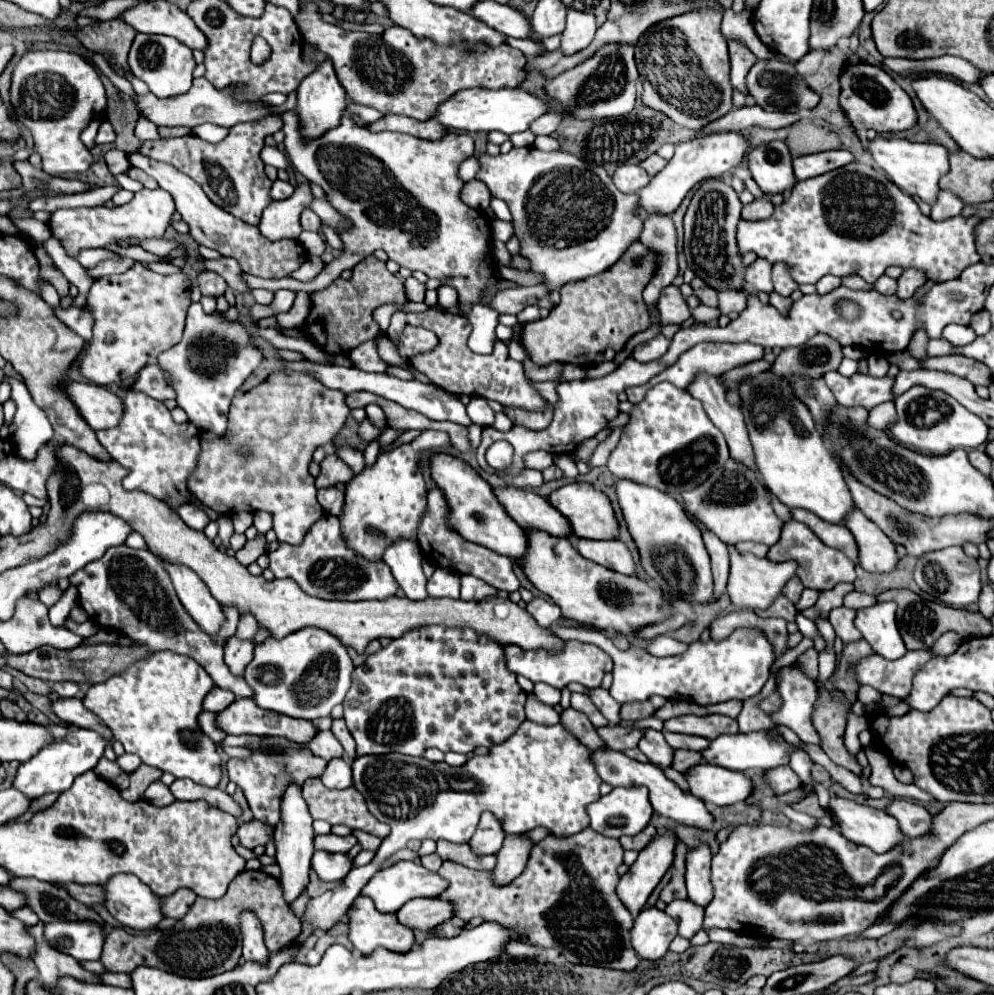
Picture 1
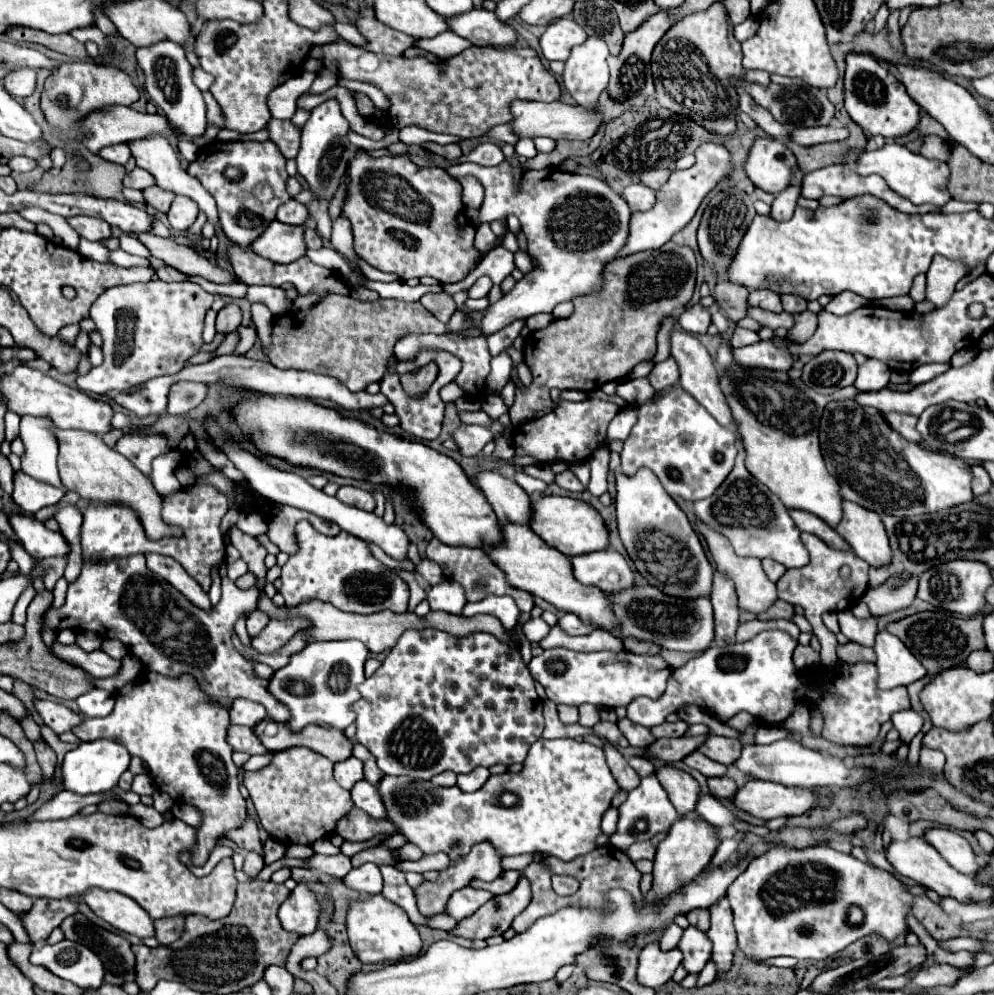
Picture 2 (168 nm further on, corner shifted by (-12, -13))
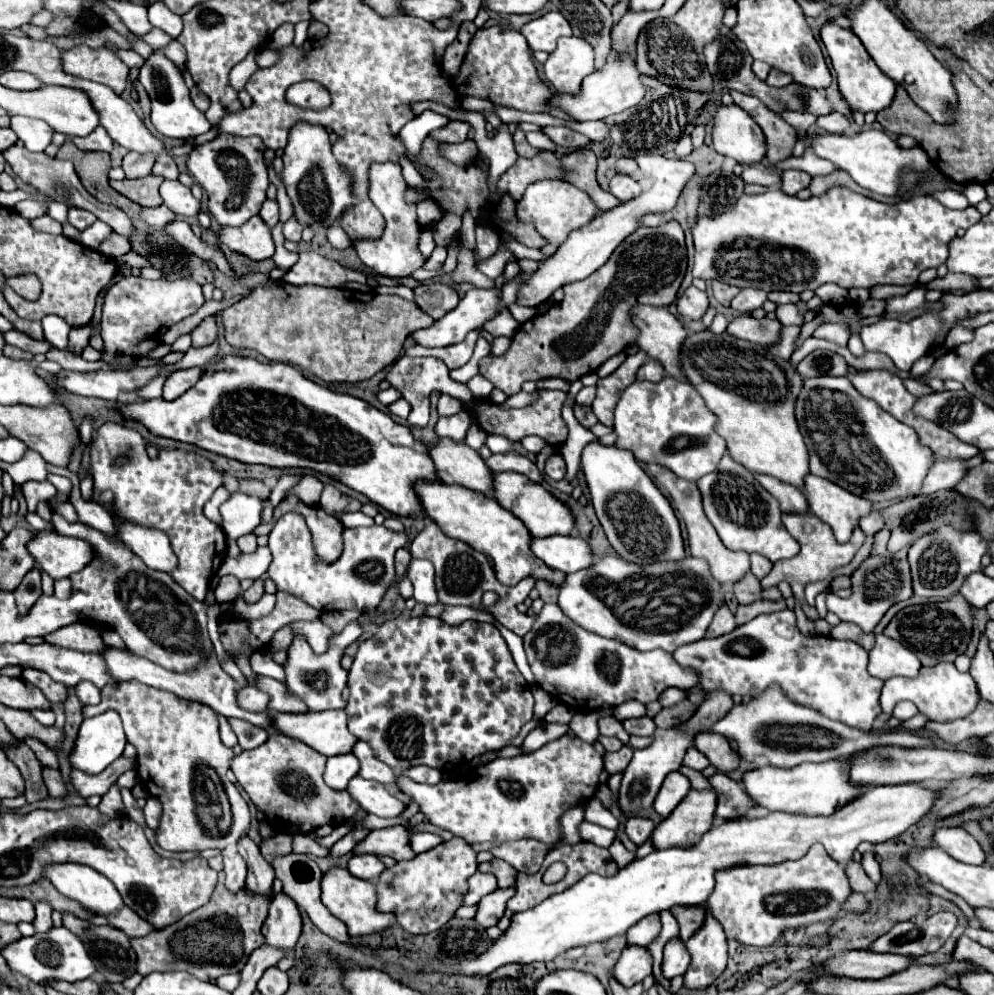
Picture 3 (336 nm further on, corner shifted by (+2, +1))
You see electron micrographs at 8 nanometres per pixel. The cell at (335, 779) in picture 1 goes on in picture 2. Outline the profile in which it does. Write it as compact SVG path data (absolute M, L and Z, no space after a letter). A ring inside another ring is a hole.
M366 779L358 781L354 787L352 787L352 801L356 807L360 807L362 811L366 811L368 815L372 817L386 817L386 811L384 811L384 805L382 805L382 799L376 791L376 787L372 783L368 783Z

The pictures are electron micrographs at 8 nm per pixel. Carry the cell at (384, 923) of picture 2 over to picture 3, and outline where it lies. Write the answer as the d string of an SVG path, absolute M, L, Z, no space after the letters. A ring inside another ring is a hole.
M330 867L322 875L322 885L320 887L322 887L322 903L328 907L330 913L334 913L340 921L344 921L348 925L350 937L376 933L376 931L388 929L394 923L394 917L390 917L388 913L378 913L374 909L374 883L352 877L348 869Z

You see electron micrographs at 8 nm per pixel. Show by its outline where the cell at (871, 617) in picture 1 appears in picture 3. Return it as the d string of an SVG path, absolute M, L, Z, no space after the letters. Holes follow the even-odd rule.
M876 635L876 645L870 651L868 673L878 679L890 677L916 677L922 663L910 649L898 641L890 641L886 635Z

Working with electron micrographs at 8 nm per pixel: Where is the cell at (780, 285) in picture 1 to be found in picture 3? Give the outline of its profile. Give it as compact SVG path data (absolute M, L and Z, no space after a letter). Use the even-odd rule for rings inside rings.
M772 291L770 295L768 295L768 299L770 301L774 301L774 303L798 303L800 301L800 295L794 295L794 293L786 293L786 291Z

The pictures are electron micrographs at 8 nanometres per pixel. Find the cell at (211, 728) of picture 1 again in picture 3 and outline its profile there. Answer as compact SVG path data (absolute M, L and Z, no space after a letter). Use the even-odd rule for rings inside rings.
M228 719L228 721L232 725L242 749L254 749L268 739L266 729L258 729L256 725L250 725L248 721L242 721L242 719Z

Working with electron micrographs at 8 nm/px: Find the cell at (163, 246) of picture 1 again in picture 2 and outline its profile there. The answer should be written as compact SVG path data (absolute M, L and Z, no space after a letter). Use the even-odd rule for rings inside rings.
M120 235L120 249L124 249L130 255L140 255L140 257L152 257L152 253L148 253L148 249L134 237L130 235Z

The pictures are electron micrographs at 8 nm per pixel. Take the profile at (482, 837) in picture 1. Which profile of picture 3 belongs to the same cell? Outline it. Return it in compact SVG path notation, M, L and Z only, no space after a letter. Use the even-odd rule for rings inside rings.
M452 837L450 841L444 841L438 847L430 849L426 853L420 853L410 861L400 861L400 863L388 867L386 873L382 873L376 881L376 895L378 895L376 909L380 913L394 913L396 923L410 935L438 931L442 925L446 925L456 915L458 907L462 907L462 897L466 895L466 887L468 887L466 881L474 873L476 873L474 849L470 849L470 845L462 837Z

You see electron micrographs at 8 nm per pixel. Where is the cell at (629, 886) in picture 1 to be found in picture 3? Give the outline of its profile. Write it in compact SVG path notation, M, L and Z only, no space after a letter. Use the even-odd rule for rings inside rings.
M690 789L688 797L660 821L652 833L656 849L668 849L670 845L690 845L712 827L716 811L716 791L710 789Z

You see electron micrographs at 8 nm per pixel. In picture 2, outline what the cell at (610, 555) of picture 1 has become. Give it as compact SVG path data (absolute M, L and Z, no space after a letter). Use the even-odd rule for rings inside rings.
M596 551L578 555L570 561L576 579L580 579L584 585L596 585L608 593L634 587L634 571L618 551Z

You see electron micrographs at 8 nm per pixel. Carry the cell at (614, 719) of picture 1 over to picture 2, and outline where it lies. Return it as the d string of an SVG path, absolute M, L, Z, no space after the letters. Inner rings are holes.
M628 717L618 719L616 725L618 725L620 733L628 739L628 743L630 743L632 747L646 747L646 745L650 745L650 743L654 741L654 737L650 735L650 731L648 731L646 727L642 727L642 725L638 725L638 723L630 723Z

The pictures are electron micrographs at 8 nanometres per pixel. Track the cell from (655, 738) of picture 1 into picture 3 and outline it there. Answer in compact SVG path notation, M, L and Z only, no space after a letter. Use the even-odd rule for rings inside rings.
M670 773L670 777L666 777L666 781L662 783L662 789L656 795L654 801L654 809L660 817L668 817L674 807L686 797L686 793L690 791L690 781L688 777L684 777L682 773Z

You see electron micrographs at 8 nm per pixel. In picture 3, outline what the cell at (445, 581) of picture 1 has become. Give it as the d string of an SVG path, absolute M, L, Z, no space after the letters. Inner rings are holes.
M412 559L408 567L408 579L414 585L414 599L424 605L436 605L438 597L434 593L434 565L426 559Z

